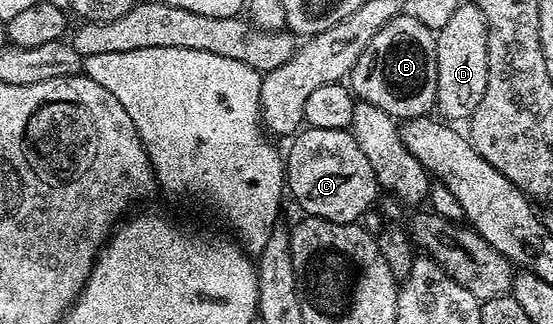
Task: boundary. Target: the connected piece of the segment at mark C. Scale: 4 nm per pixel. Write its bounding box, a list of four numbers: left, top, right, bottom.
[286,128,378,223]

